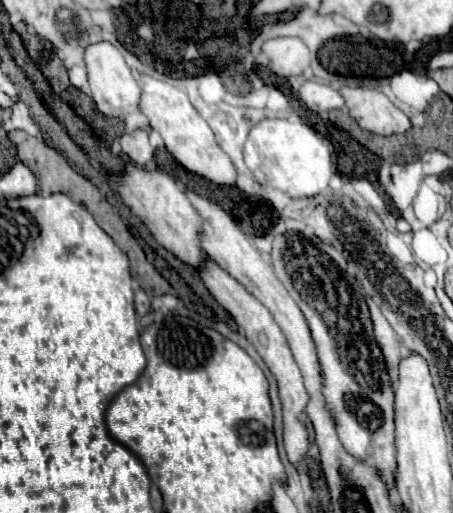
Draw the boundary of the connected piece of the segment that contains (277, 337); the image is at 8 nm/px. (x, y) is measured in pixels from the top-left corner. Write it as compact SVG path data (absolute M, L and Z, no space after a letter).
M208 260L206 268L200 270L200 278L204 280L206 288L216 298L216 302L232 314L238 328L246 334L248 342L256 348L256 352L260 354L264 364L274 374L274 378L278 382L278 392L280 392L280 398L282 398L282 404L284 404L284 448L286 448L292 464L304 462L306 450L308 450L308 432L306 432L306 426L298 420L298 414L304 412L304 406L308 404L308 394L306 394L300 370L298 370L298 366L292 358L292 352L288 348L288 342L286 342L282 330L278 328L274 318L266 312L266 308L262 304L258 304L258 300L254 300L254 296L250 296L246 292L246 288L242 288L242 284L238 284L232 276L222 272L222 268L218 268L218 264L214 264L212 260Z

